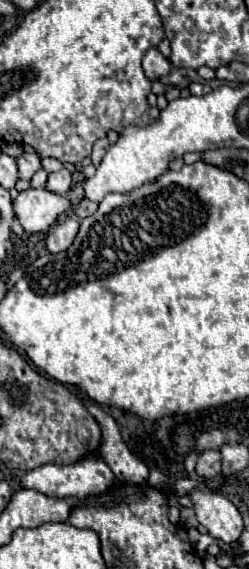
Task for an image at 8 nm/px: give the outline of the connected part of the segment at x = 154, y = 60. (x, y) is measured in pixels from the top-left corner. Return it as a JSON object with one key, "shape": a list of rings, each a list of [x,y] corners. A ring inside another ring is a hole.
{"shape":[[[150,48],[142,58],[142,68],[150,80],[158,80],[172,70],[172,64],[158,52],[158,48]]]}

